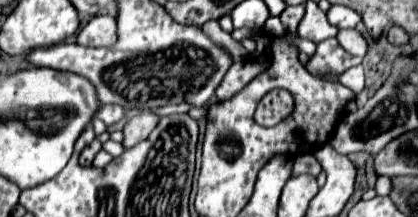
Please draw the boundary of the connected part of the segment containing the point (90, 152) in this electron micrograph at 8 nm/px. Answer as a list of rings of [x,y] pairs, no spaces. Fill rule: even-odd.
[[[94,139],[90,145],[86,145],[86,149],[82,151],[82,157],[80,157],[80,163],[82,165],[90,165],[92,159],[96,157],[96,153],[102,149],[102,143],[98,139]]]

